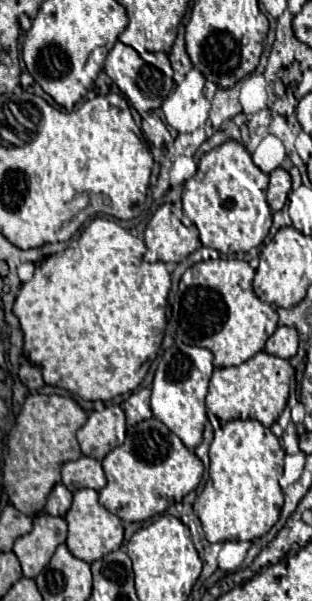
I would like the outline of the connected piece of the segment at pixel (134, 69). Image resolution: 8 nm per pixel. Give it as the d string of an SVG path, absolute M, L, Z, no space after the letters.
M116 42L114 48L110 50L110 54L106 56L106 64L104 64L104 70L106 74L116 82L116 86L122 90L122 94L128 98L128 102L142 114L142 112L148 112L148 110L156 110L160 108L162 100L170 94L172 90L172 66L170 66L170 60L166 54L158 54L156 56L156 66L144 62L140 58L140 54L122 44L122 42Z

